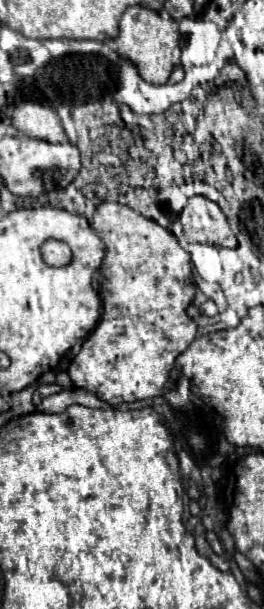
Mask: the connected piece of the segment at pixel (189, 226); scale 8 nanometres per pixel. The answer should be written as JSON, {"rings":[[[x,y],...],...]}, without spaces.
{"rings":[[[192,197],[180,213],[180,223],[188,243],[210,243],[216,247],[236,247],[236,235],[232,233],[226,215],[220,207],[206,197]]]}

